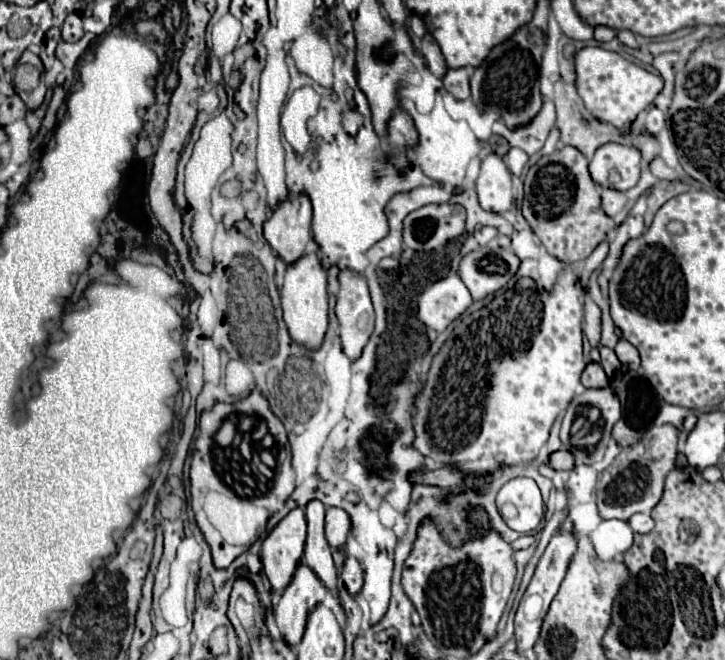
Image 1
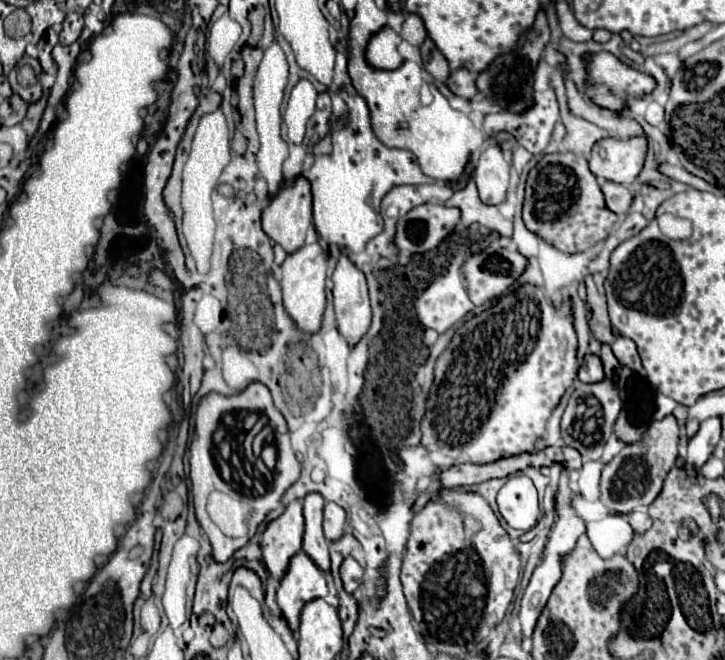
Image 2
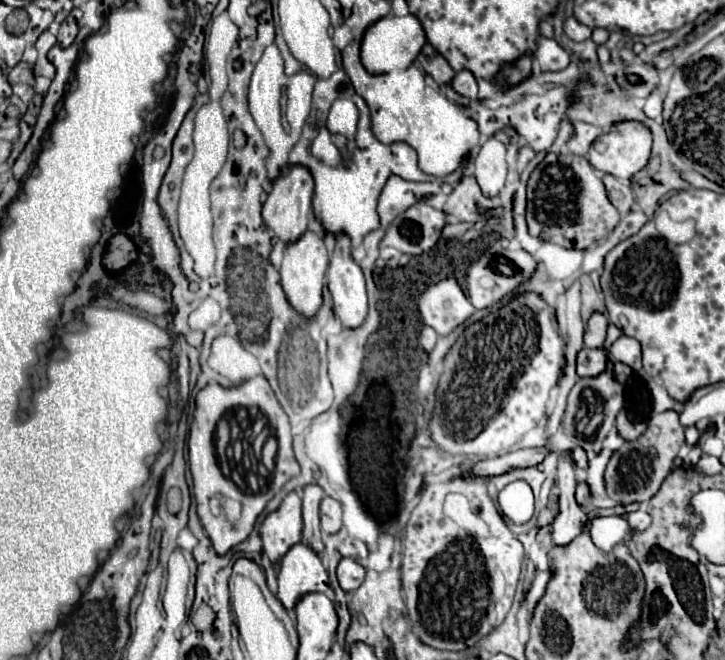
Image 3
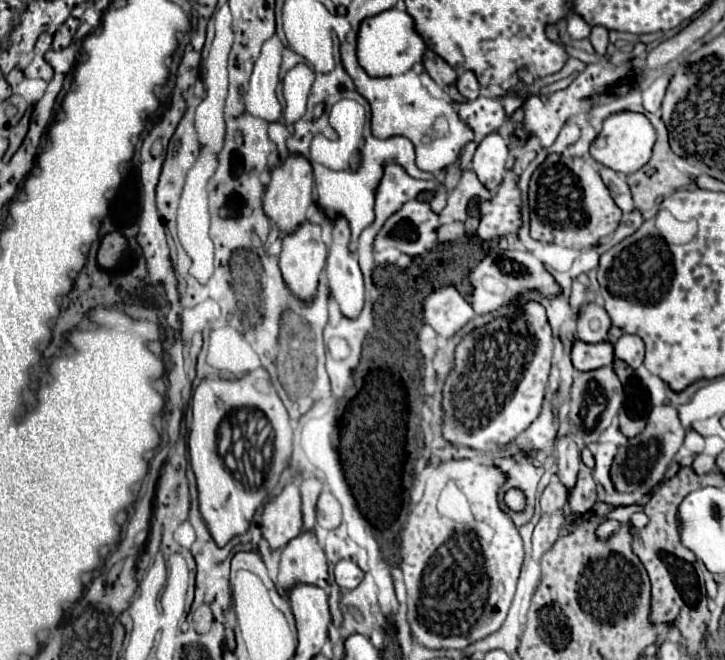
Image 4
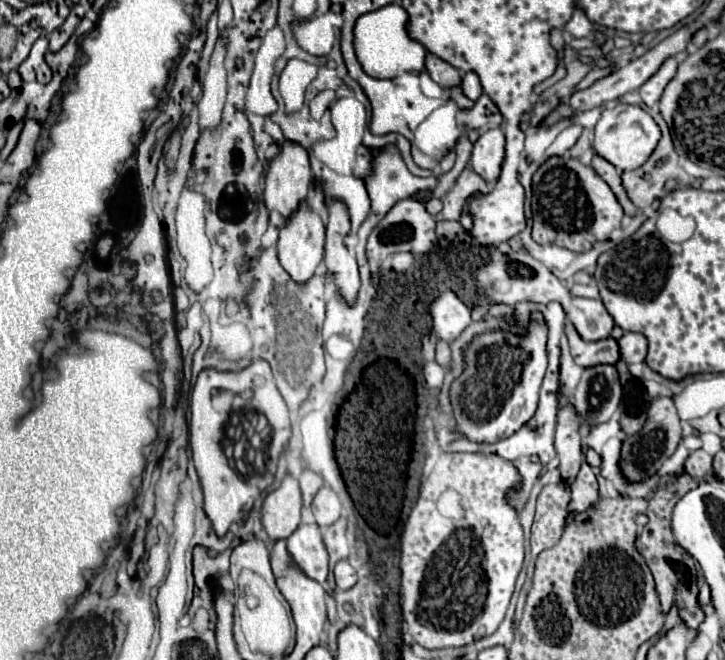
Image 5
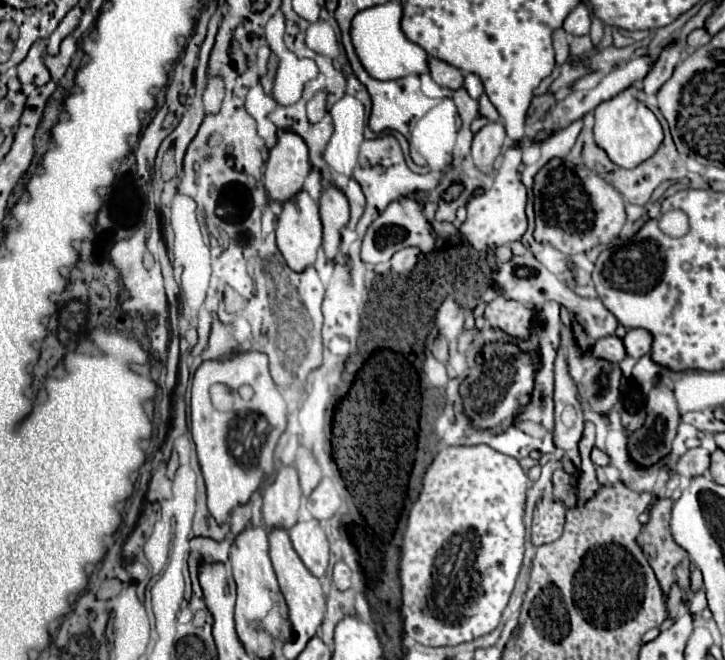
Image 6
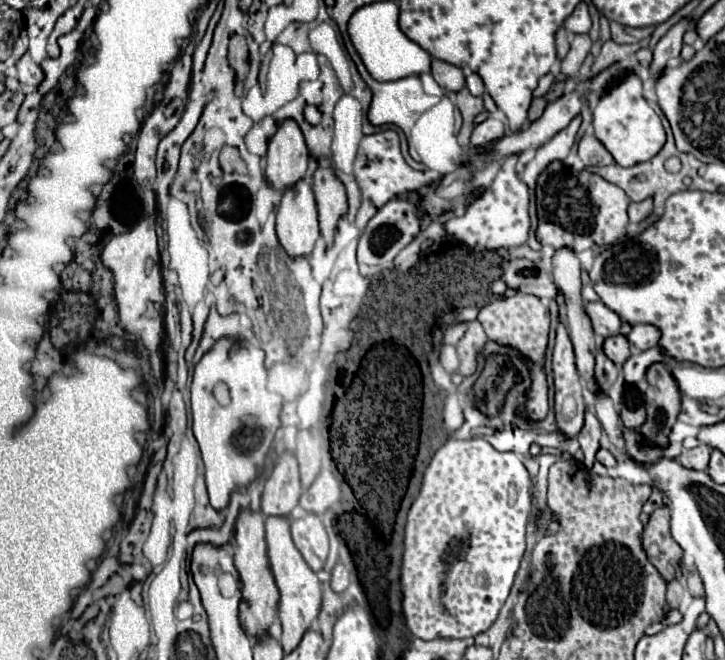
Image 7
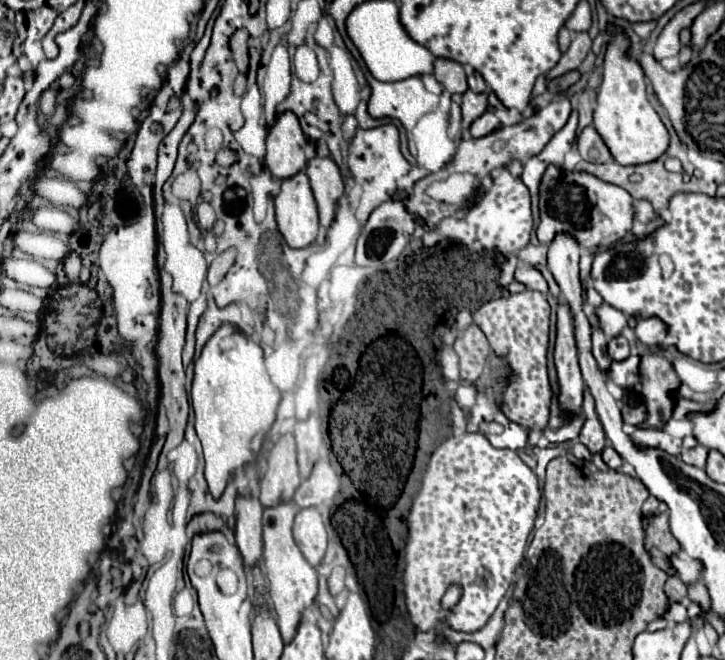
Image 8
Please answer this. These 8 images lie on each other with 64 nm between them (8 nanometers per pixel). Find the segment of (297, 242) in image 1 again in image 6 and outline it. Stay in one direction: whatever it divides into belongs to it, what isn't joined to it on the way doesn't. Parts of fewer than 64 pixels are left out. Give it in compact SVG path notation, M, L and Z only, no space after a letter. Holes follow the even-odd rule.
M280 132L278 144L270 150L266 162L264 188L268 200L286 204L302 192L304 180L310 174L312 166L308 162L308 148L304 140L292 132Z

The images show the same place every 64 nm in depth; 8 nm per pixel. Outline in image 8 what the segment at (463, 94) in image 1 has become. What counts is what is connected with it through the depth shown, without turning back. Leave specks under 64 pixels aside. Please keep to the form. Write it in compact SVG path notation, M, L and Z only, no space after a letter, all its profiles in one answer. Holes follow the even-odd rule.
M472 72L472 74L468 76L468 88L470 88L472 92L476 92L476 94L488 92L488 86L486 86L484 78L482 78L478 72Z

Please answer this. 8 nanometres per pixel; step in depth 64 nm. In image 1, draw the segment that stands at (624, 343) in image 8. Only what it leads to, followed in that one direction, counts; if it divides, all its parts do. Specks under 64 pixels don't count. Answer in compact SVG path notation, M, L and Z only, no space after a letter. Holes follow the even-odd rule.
M600 364L586 366L586 370L582 372L582 386L584 388L606 388L608 386L608 376Z

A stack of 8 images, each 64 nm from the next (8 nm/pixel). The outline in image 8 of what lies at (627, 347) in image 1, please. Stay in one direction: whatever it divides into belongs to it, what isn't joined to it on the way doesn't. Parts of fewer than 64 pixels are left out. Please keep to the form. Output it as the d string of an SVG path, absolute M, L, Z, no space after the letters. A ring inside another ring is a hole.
M658 318L638 320L638 324L634 328L634 336L642 346L654 348L654 346L662 344L664 338L666 338L666 324Z

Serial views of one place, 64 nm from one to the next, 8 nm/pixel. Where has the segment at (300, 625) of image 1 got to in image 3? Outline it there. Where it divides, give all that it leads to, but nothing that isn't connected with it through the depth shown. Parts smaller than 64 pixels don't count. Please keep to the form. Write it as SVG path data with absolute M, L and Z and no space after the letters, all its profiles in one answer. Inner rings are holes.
M296 544L280 562L278 570L278 600L292 612L296 600L304 592L326 592L328 590L328 572L320 556L310 550L306 544Z

